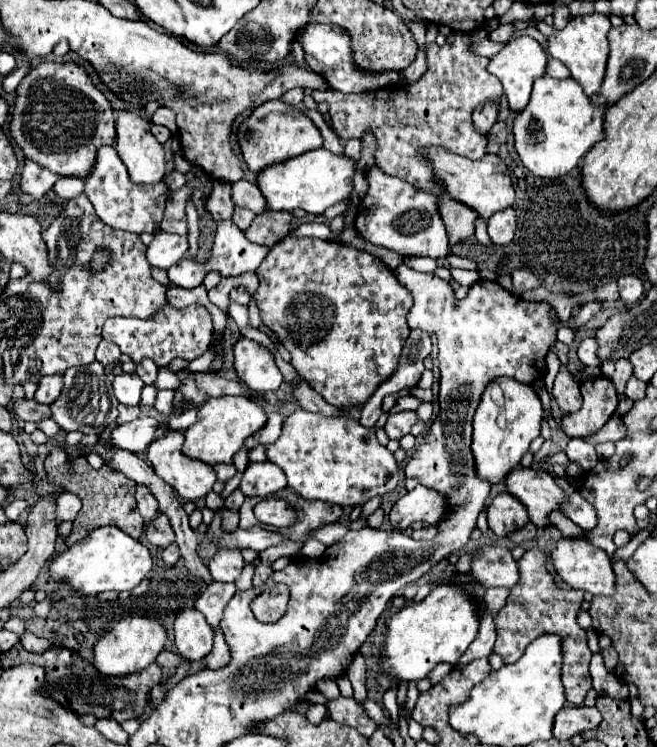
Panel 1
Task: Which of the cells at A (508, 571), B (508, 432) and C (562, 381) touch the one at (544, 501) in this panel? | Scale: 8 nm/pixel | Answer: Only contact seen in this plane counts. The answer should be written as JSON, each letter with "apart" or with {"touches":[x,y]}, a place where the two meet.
{"A":"apart","B":{"touches":[510,470]},"C":"apart"}

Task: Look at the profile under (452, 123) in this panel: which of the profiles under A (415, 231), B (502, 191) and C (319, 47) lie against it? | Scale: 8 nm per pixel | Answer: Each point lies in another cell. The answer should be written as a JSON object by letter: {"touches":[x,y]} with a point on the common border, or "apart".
{"A":{"touches":[423,190]},"B":{"touches":[439,179]},"C":{"touches":[363,92]}}

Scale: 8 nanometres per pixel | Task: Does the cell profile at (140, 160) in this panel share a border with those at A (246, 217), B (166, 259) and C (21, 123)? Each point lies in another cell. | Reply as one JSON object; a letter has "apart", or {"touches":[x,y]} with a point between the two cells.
{"A":"apart","B":"apart","C":{"touches":[115,128]}}

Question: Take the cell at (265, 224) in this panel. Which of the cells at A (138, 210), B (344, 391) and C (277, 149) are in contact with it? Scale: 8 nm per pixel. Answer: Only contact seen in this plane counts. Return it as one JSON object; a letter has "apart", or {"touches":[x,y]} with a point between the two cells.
{"A":"apart","B":{"touches":[279,240]},"C":"apart"}

